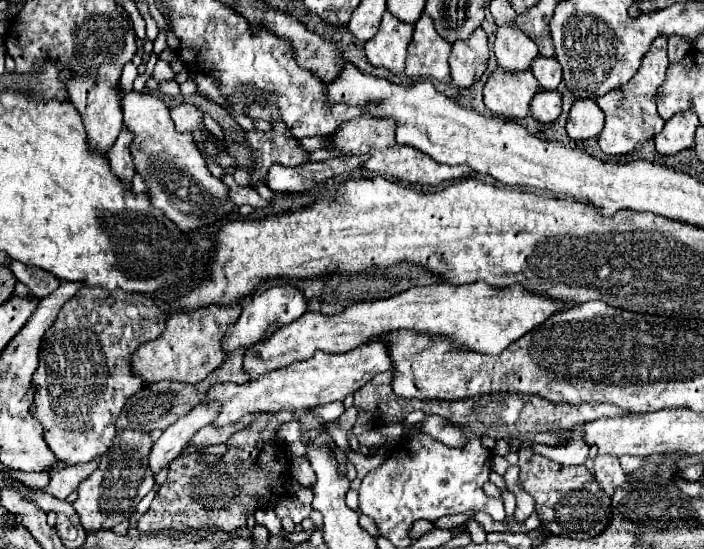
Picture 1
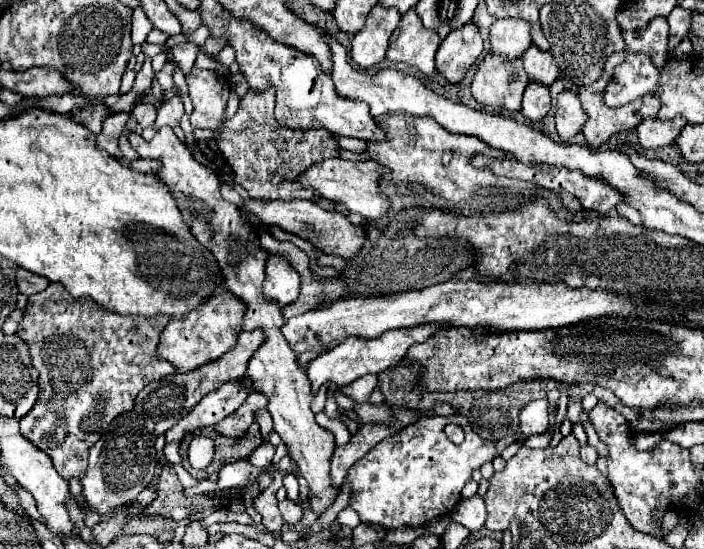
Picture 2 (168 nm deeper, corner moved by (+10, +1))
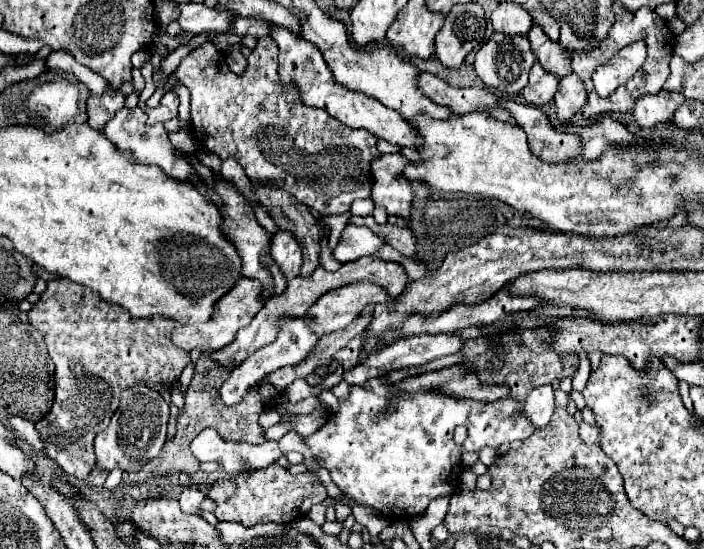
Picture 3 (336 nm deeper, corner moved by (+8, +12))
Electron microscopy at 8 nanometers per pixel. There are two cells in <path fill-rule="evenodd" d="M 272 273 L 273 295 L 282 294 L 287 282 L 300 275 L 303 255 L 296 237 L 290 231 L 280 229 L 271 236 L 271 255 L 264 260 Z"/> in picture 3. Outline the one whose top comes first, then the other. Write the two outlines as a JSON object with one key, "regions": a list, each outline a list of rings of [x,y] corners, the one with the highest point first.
{"regions":[[[[280,229],[271,236],[271,260],[278,265],[287,282],[300,275],[303,255],[296,237],[290,231]]],[[[267,257],[266,260],[264,260],[265,265],[269,268],[270,272],[272,273],[273,283],[274,283],[274,292],[273,295],[280,295],[282,294],[287,285],[287,281],[284,278],[284,275],[280,273],[280,269],[278,269],[278,265],[271,260],[271,257]]]]}

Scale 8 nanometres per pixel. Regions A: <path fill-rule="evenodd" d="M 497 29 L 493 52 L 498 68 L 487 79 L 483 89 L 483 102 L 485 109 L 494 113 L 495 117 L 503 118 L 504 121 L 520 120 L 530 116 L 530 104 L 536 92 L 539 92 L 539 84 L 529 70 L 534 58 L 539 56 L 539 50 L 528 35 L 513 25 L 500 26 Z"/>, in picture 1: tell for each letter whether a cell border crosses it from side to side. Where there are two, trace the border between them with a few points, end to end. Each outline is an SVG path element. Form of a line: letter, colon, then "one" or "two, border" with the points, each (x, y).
A: two, border (498, 67), (509, 71), (528, 70)

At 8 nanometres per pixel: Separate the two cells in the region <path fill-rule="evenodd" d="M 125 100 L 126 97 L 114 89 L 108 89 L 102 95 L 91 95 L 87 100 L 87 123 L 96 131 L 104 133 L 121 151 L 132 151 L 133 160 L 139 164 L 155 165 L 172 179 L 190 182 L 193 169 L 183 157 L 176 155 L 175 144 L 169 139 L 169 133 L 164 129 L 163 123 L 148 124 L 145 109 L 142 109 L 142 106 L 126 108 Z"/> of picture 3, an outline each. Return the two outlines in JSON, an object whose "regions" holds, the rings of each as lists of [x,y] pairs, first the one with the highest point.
{"regions":[[[[108,89],[102,95],[91,95],[87,100],[87,123],[96,131],[103,133],[106,123],[112,120],[116,112],[125,108],[125,100],[126,97],[120,91],[115,91],[114,89]]],[[[122,108],[112,120],[104,126],[104,136],[112,142],[121,151],[132,151],[133,160],[139,164],[155,165],[164,171],[165,175],[179,181],[190,182],[193,169],[188,165],[183,157],[178,157],[175,152],[175,144],[169,139],[167,130],[164,129],[163,123],[148,124],[145,109]]]]}

